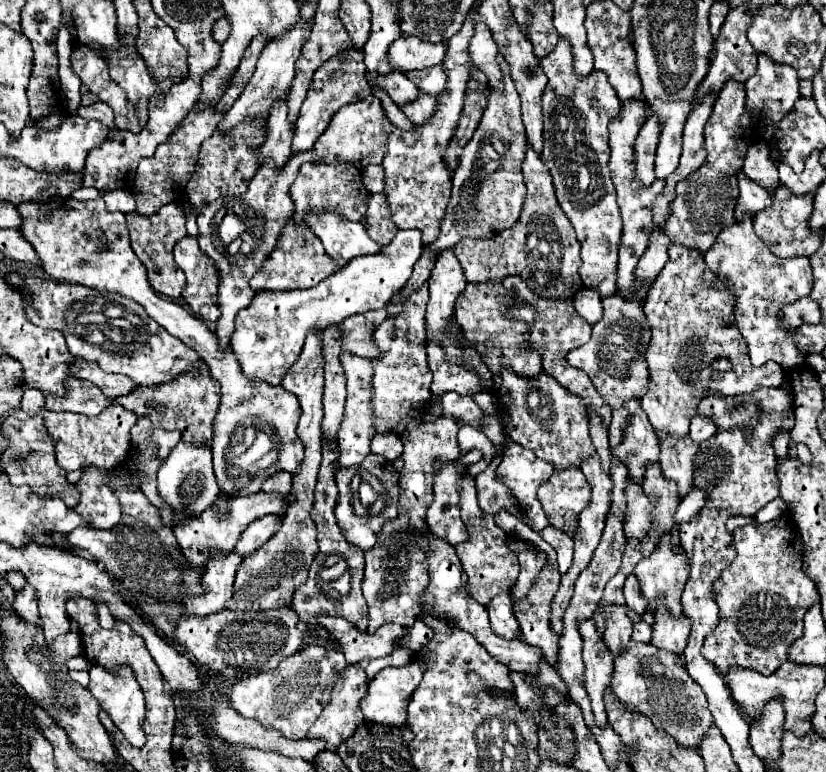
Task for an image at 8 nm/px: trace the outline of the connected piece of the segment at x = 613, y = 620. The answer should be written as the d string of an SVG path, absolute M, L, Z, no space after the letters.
M608 607L608 631L604 633L604 643L612 657L620 657L632 635L632 621L624 615L626 607Z

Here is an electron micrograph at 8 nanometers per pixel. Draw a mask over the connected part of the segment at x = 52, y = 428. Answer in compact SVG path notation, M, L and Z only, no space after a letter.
M120 403L108 405L100 415L88 417L88 415L78 415L78 413L54 413L54 411L42 411L44 423L48 433L56 441L56 459L58 465L66 471L76 471L76 469L86 469L90 465L94 467L104 467L112 469L116 467L130 443L130 429L138 423L136 413L124 409Z

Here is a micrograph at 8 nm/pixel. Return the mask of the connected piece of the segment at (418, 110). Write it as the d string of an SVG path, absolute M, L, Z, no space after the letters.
M420 95L420 99L416 99L416 103L408 103L408 107L404 107L402 111L404 111L404 115L408 115L408 119L412 119L412 123L424 125L436 113L436 105L438 105L436 97Z

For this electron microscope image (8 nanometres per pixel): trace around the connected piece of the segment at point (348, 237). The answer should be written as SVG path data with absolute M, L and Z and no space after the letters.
M324 215L324 219L312 219L312 231L322 241L328 257L350 261L358 255L376 255L384 251L384 245L372 241L362 223L348 223L338 215Z

